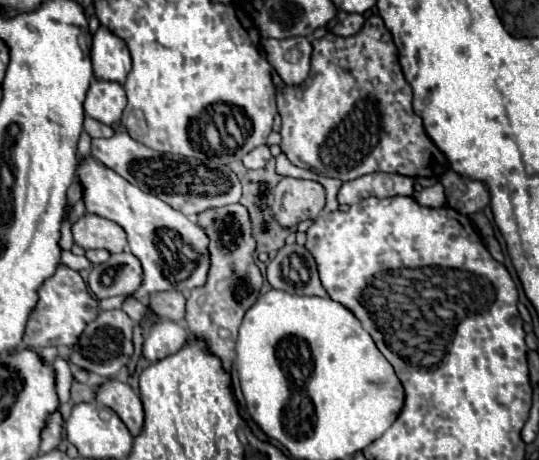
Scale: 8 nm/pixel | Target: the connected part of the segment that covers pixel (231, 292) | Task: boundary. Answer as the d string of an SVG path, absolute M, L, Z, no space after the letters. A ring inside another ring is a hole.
M223 206L219 210L207 210L197 216L197 224L209 236L211 250L211 270L207 278L207 286L199 290L191 290L187 298L187 330L193 338L205 342L207 352L221 360L221 366L229 372L235 358L235 340L237 330L245 312L255 304L261 288L261 272L253 264L255 240L251 236L249 212L241 206Z

